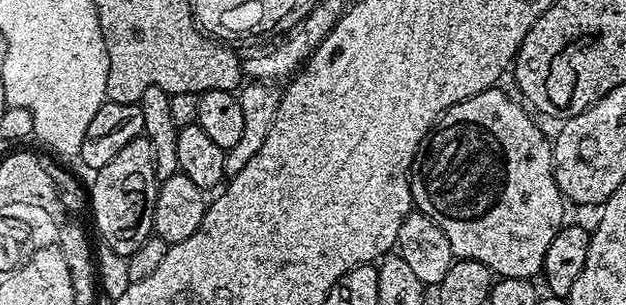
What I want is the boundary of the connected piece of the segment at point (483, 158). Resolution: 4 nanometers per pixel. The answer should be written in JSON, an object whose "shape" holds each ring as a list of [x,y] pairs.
{"shape":[[[494,87],[487,91],[479,91],[479,95],[471,95],[451,106],[433,124],[433,128],[430,129],[427,136],[421,140],[419,151],[411,163],[409,186],[411,187],[416,212],[432,218],[432,221],[442,229],[451,245],[454,258],[483,263],[497,277],[527,277],[533,279],[541,273],[543,259],[547,259],[547,247],[551,247],[551,239],[555,239],[555,235],[561,230],[562,225],[566,224],[565,208],[567,208],[567,202],[562,197],[559,187],[553,182],[553,147],[550,138],[548,136],[545,138],[544,131],[529,118],[530,110],[520,100],[517,101],[512,101],[501,90],[501,87]]]}

